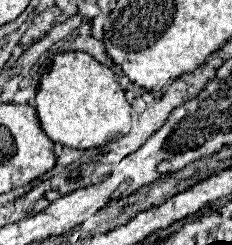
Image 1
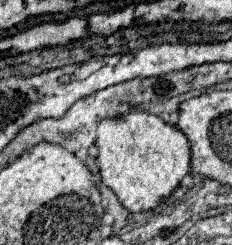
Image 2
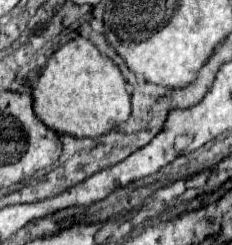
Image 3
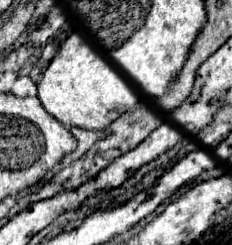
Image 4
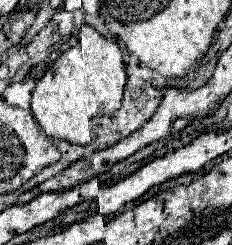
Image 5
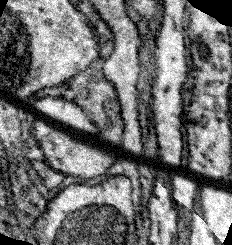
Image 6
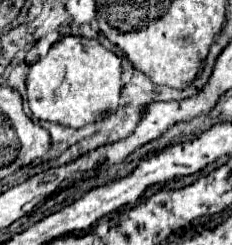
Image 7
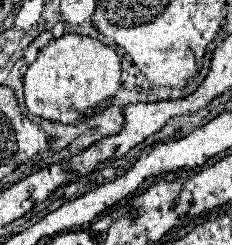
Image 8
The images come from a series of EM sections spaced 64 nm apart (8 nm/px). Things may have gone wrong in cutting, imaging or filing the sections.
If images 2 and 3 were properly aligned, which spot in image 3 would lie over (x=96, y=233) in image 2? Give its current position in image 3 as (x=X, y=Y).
(x=108, y=10)

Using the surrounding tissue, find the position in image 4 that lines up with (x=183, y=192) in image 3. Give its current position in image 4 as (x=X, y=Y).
(x=205, y=170)

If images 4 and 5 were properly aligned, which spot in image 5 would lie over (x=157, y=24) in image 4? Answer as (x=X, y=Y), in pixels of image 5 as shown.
(x=181, y=10)

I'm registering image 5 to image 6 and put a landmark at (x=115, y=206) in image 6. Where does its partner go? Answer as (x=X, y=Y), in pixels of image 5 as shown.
(x=25, y=158)

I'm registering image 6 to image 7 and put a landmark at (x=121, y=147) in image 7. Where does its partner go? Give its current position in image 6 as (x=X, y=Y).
(x=123, y=136)

